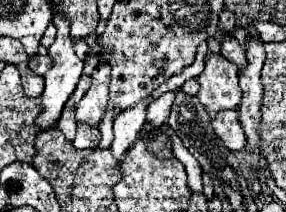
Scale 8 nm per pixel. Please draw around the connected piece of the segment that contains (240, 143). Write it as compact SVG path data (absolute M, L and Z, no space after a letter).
M220 111L212 119L212 127L230 151L242 151L244 149L246 137L244 137L244 131L240 127L236 111Z

